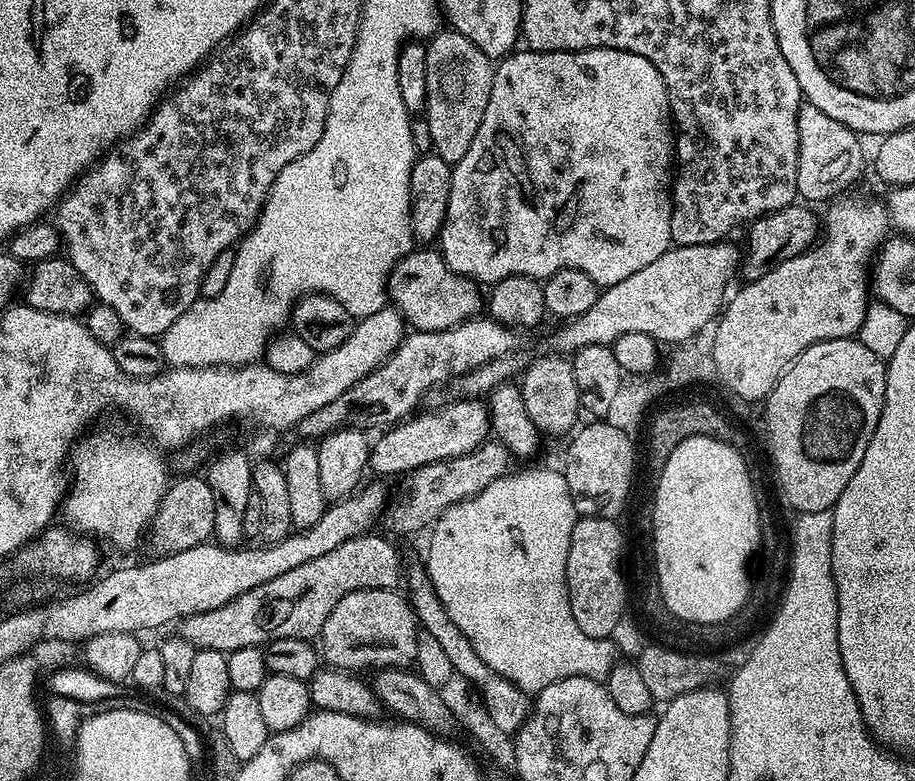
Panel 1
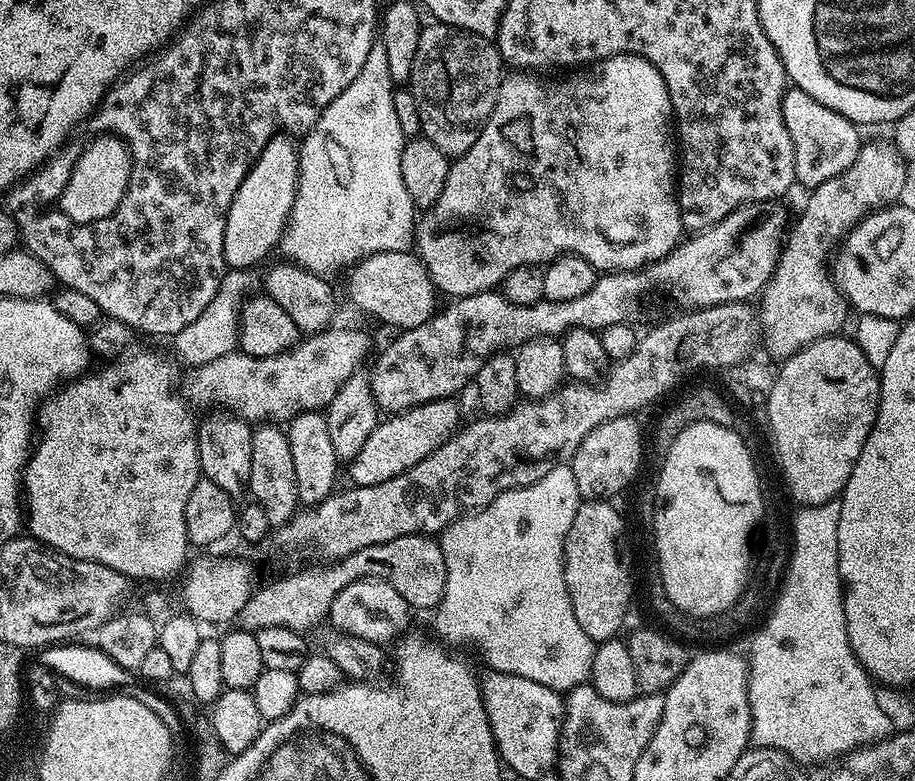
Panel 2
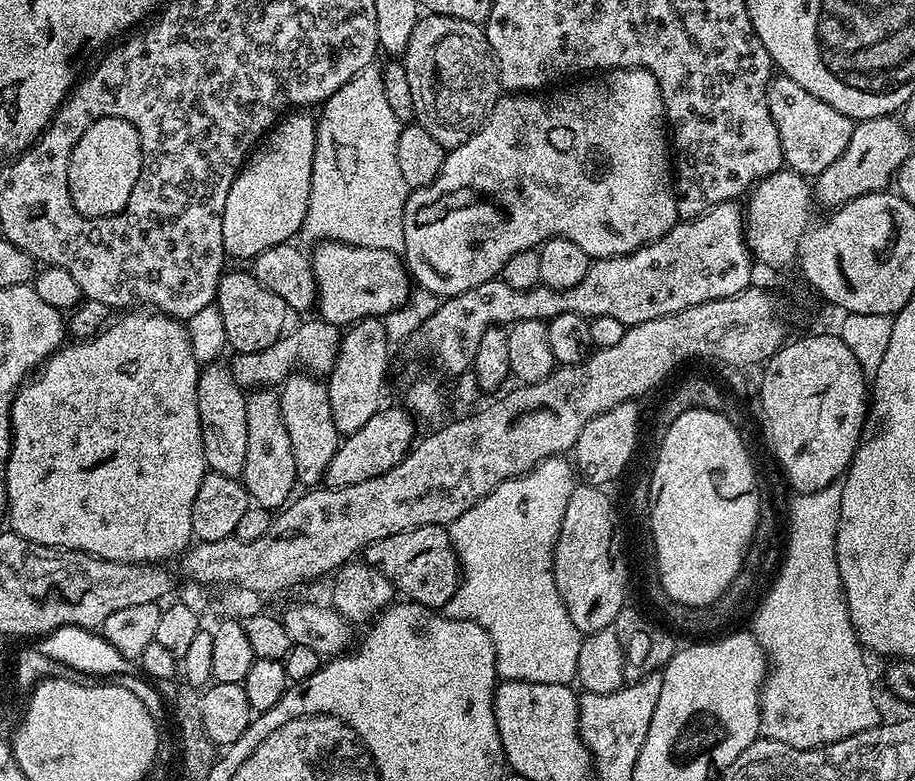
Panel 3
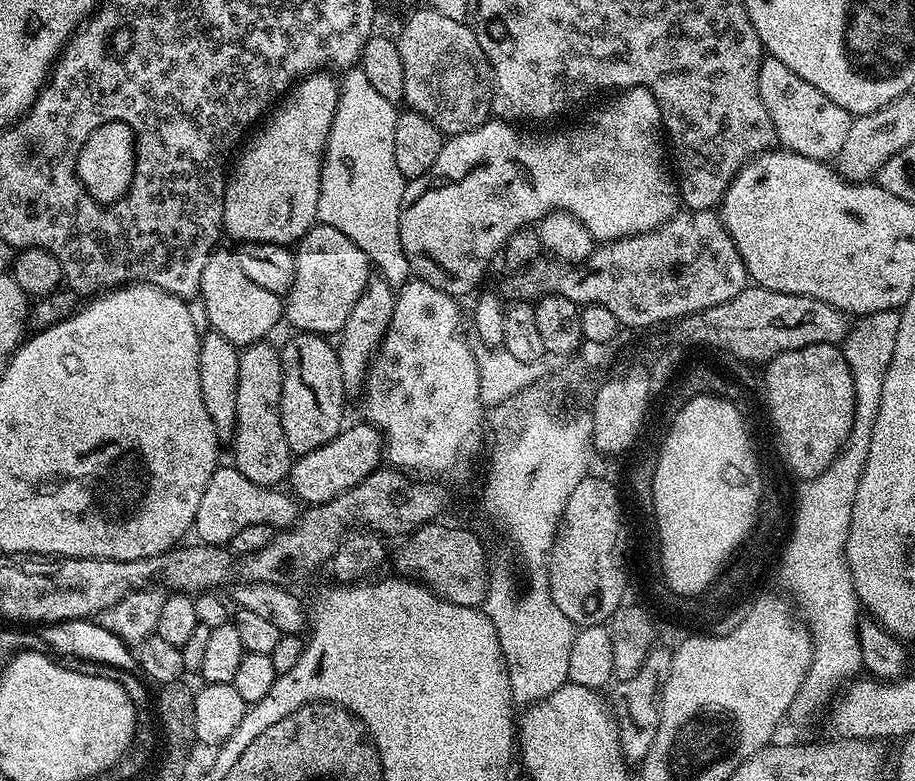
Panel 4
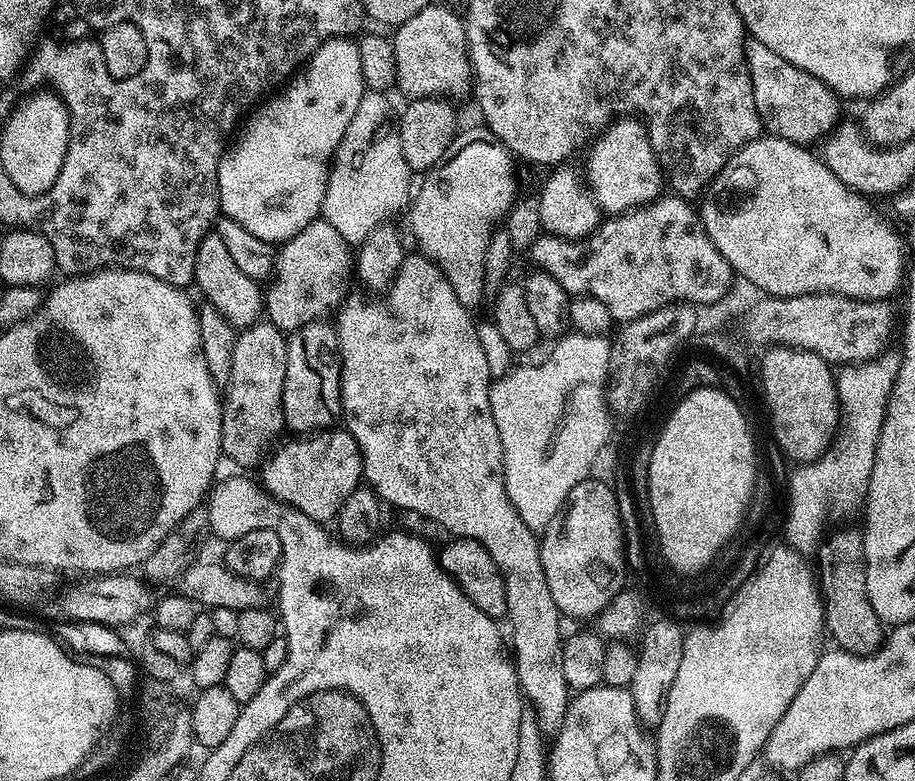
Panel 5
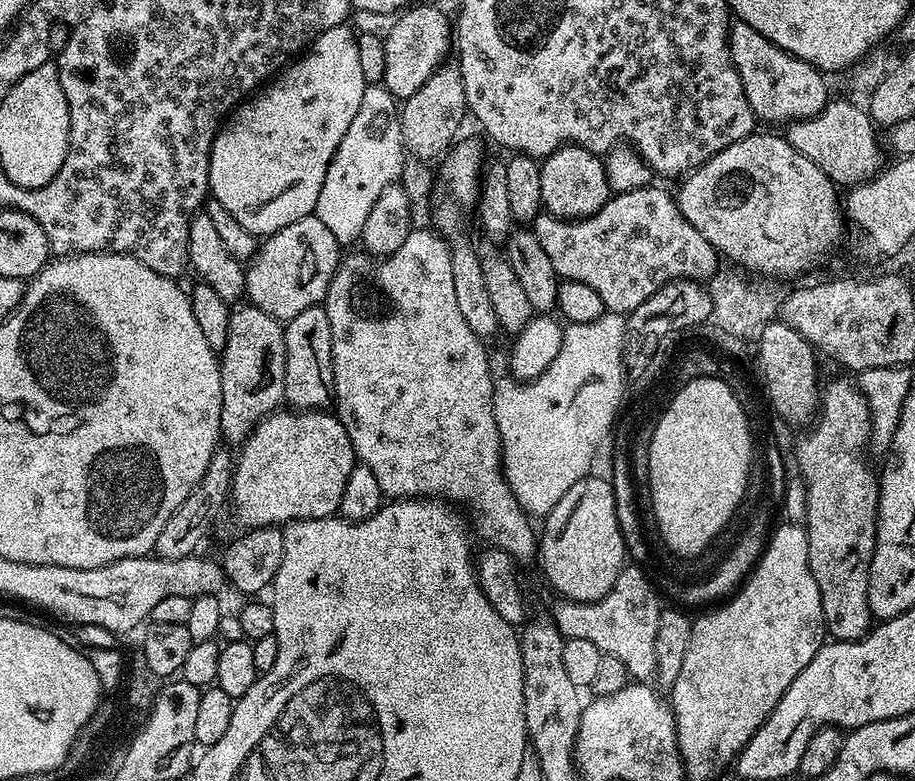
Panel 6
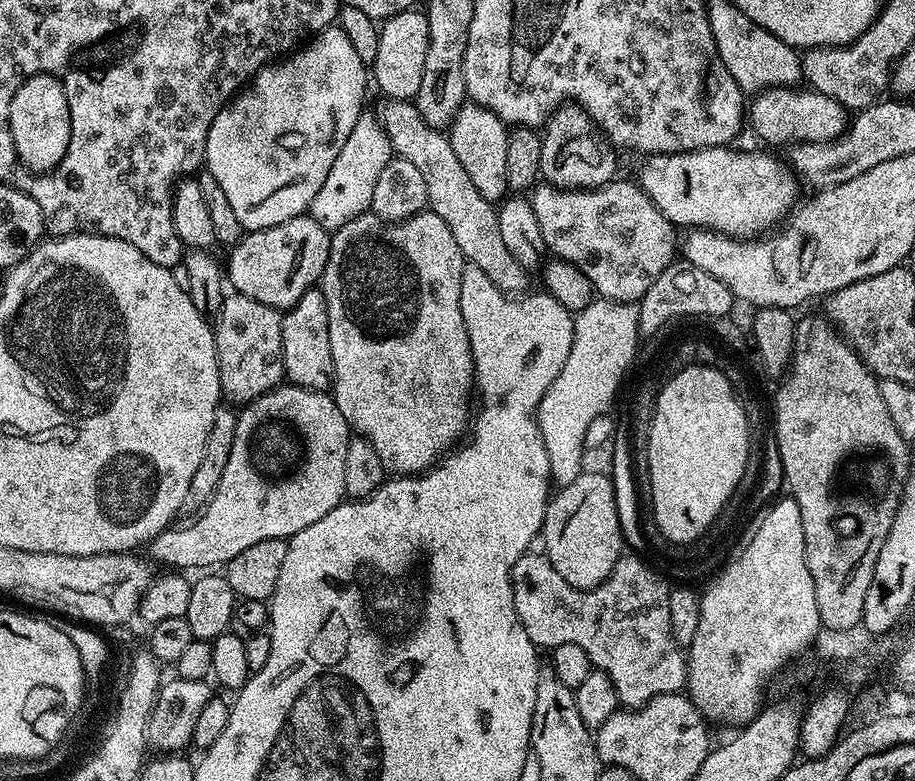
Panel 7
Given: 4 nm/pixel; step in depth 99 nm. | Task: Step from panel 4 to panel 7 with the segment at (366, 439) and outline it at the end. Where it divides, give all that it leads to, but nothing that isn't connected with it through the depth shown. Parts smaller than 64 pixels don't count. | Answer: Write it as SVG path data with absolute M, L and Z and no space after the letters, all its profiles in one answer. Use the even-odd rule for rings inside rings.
M281 382L276 387L271 388L266 394L262 394L257 400L252 400L247 406L239 409L236 418L236 429L234 430L234 442L230 446L230 456L226 458L226 466L222 470L222 476L218 482L218 486L214 490L214 494L204 505L202 511L195 517L193 524L188 524L185 528L169 527L167 530L157 534L152 540L150 551L152 551L151 559L157 565L168 564L172 570L188 570L184 568L200 568L196 570L212 570L215 564L219 566L228 565L238 554L242 554L242 550L247 550L250 546L255 546L258 542L266 542L267 540L283 540L290 538L294 534L298 534L298 530L306 530L306 526L314 526L314 522L318 522L318 518L322 518L326 514L330 514L330 510L334 510L345 499L344 483L346 482L346 446L350 439L350 429L346 418L342 418L342 410L338 410L335 399L327 391L315 392L309 388L300 388L296 384Z

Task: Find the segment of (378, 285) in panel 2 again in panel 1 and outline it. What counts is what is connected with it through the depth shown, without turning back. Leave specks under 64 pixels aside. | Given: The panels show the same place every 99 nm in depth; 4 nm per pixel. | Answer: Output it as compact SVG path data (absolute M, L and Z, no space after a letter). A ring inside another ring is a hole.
M424 246L419 250L413 250L402 259L397 260L396 265L392 267L392 273L388 275L387 299L404 315L405 321L415 331L437 332L438 330L453 328L461 324L463 320L470 320L481 315L486 304L482 292L480 296L481 285L468 276L452 272L450 266L446 266L444 257L435 247Z

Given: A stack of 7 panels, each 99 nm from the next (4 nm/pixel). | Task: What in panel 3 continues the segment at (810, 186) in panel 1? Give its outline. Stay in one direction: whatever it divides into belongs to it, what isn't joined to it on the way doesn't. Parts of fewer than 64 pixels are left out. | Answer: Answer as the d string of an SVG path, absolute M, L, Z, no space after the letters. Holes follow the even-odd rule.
M780 74L770 81L768 105L770 118L774 118L774 126L778 126L785 165L791 171L805 178L815 178L826 170L826 166L830 166L830 162L835 162L842 150L846 150L846 142L850 142L854 127L851 118L822 102L822 98L814 98L810 90L798 86L798 82L788 76Z

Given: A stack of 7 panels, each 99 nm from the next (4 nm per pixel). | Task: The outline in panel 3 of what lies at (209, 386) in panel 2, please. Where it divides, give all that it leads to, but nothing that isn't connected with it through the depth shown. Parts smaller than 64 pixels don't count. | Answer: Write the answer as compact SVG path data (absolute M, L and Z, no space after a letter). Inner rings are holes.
M313 318L305 324L298 325L293 332L292 329L285 331L284 335L274 342L274 346L266 350L233 355L231 357L233 360L230 360L232 377L240 383L241 388L256 390L283 385L284 381L297 369L309 374L327 374L332 371L334 362L340 353L341 335L341 329L337 325Z

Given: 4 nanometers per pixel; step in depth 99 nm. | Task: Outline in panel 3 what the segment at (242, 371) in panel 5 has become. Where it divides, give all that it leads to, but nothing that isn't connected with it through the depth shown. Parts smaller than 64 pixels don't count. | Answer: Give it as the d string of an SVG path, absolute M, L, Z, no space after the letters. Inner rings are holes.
M260 388L248 396L246 431L246 466L242 477L244 489L259 507L269 510L283 509L289 503L293 495L292 487L297 487L298 481L290 434L286 434L286 422L282 422L280 397L272 388Z

